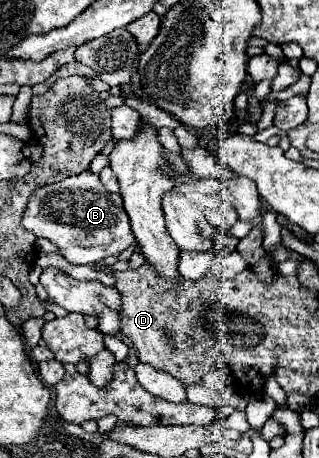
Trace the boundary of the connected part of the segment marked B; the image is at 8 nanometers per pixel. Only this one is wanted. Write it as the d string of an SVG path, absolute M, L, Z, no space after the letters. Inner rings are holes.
M83 171L35 191L27 203L21 225L37 237L55 243L71 265L85 265L109 255L119 255L137 241L129 227L121 195L107 193L99 177L91 171Z

